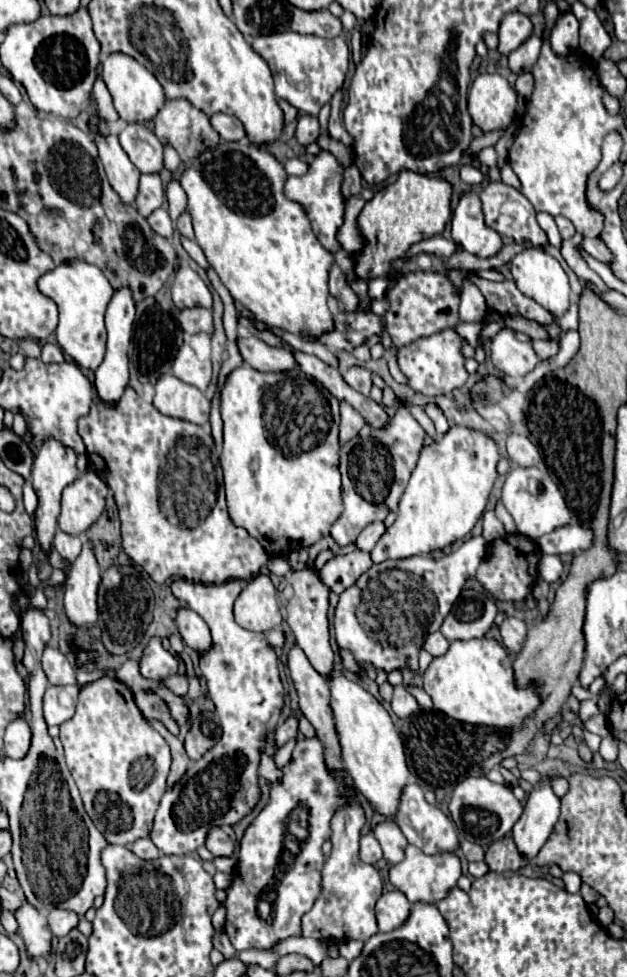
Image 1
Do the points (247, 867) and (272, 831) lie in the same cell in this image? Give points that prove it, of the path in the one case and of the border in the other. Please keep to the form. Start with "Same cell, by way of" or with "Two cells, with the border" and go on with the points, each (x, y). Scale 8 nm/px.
Same cell, by way of (246, 866), (260, 846)

